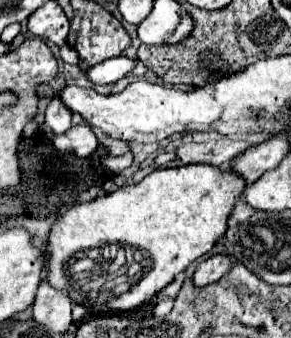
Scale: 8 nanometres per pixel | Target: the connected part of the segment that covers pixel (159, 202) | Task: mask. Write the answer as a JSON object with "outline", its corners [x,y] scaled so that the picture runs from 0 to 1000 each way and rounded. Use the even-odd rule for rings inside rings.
{"outline":[[[632,488],[598,500],[536,500],[467,547],[426,547],[357,583],[254,607],[220,636],[199,636],[179,666],[158,713],[158,825],[186,855],[227,855],[247,896],[289,902],[330,932],[357,932],[364,920],[447,920],[515,891],[660,772],[715,749],[742,707],[770,701],[784,636],[838,553],[845,541],[818,518],[722,488]]]}

